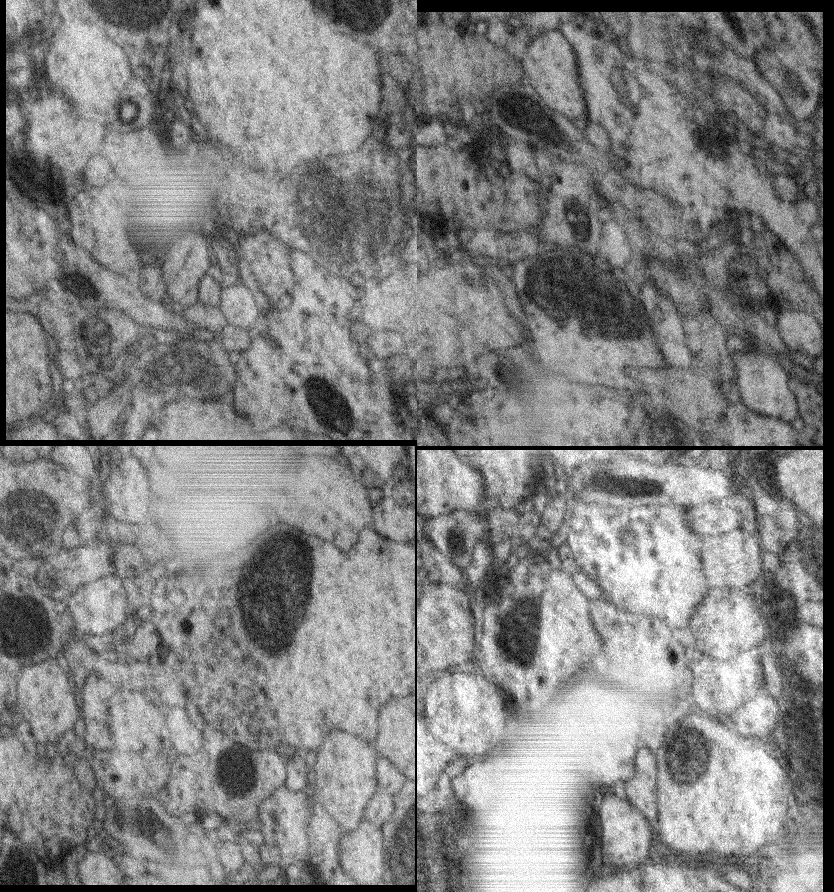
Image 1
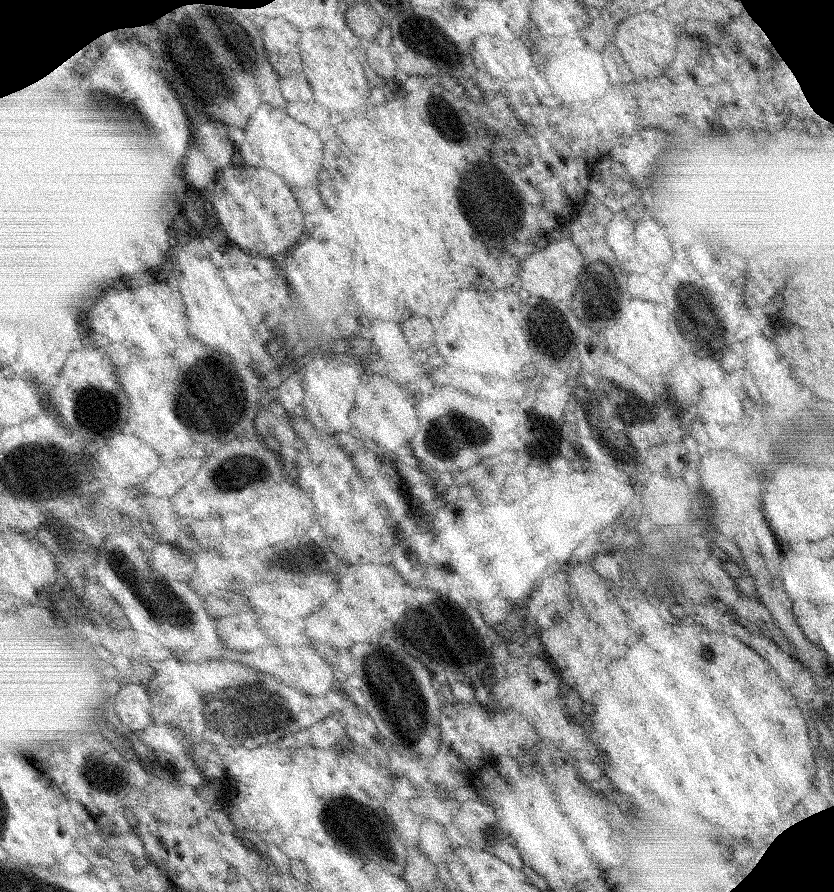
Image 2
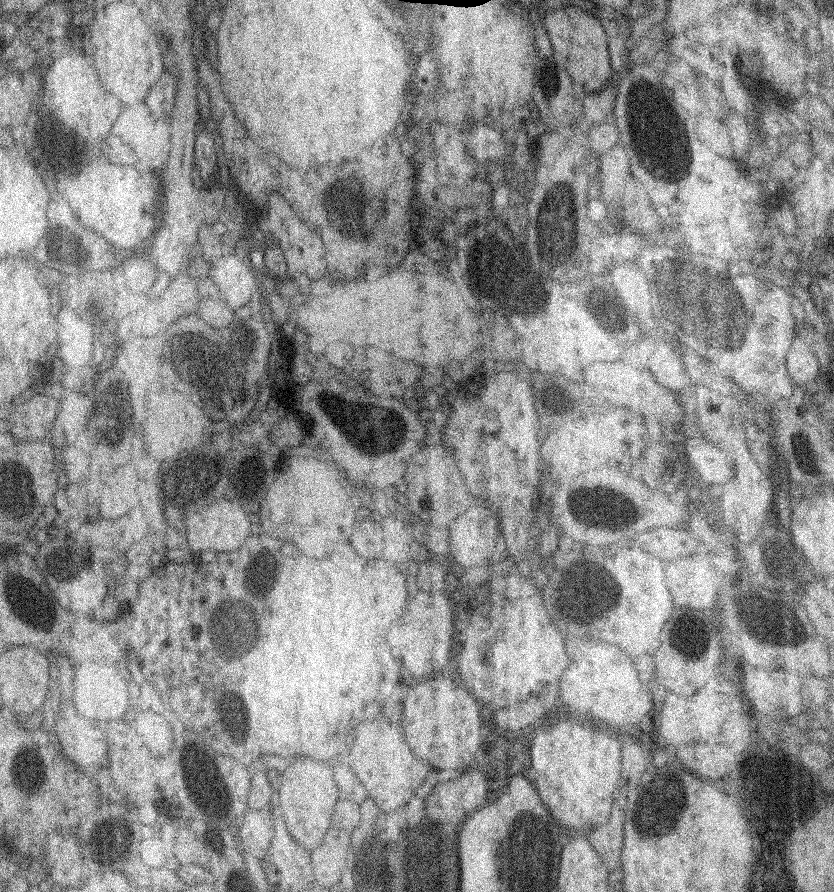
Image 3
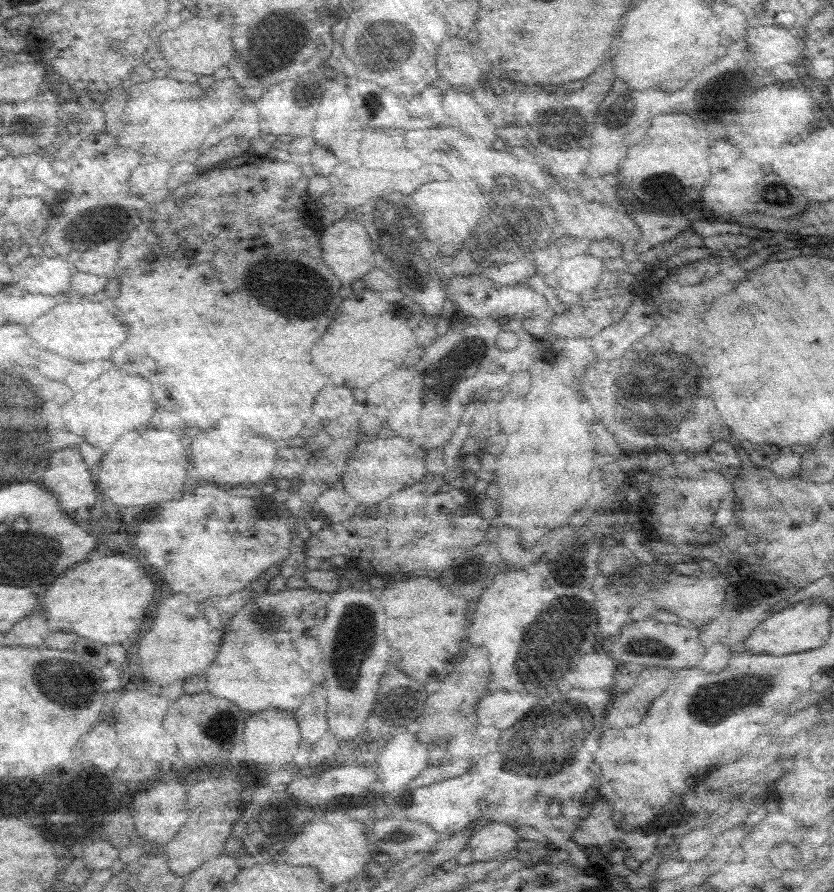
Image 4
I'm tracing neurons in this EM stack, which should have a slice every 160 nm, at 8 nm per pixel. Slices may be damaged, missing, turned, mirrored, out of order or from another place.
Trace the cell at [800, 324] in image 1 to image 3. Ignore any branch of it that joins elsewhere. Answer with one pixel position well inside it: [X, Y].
[804, 366]

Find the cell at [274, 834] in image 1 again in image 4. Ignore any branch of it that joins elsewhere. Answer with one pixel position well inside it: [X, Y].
[36, 275]

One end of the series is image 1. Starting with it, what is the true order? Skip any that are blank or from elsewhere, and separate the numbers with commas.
1, 4, 3, 2

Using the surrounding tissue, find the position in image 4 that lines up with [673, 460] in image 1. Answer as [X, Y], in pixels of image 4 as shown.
[372, 709]

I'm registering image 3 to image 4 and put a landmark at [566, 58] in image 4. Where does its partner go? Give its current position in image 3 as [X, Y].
[26, 304]

